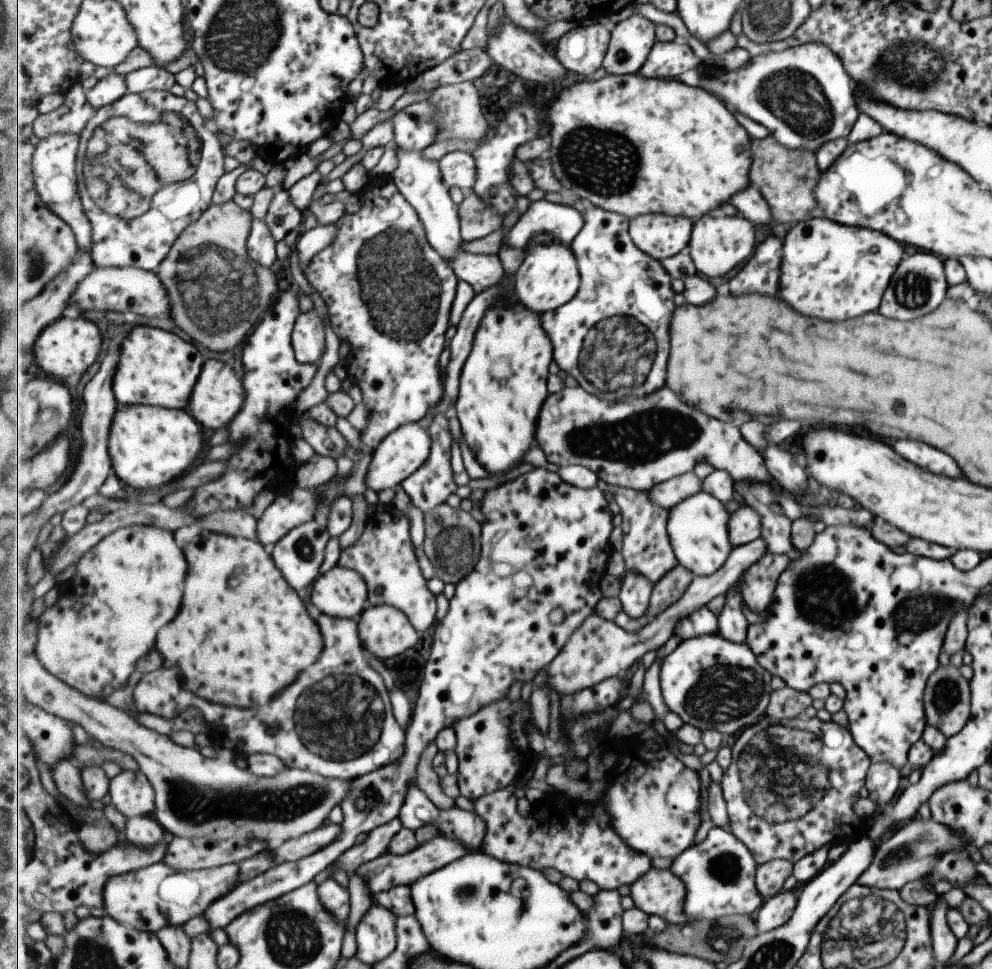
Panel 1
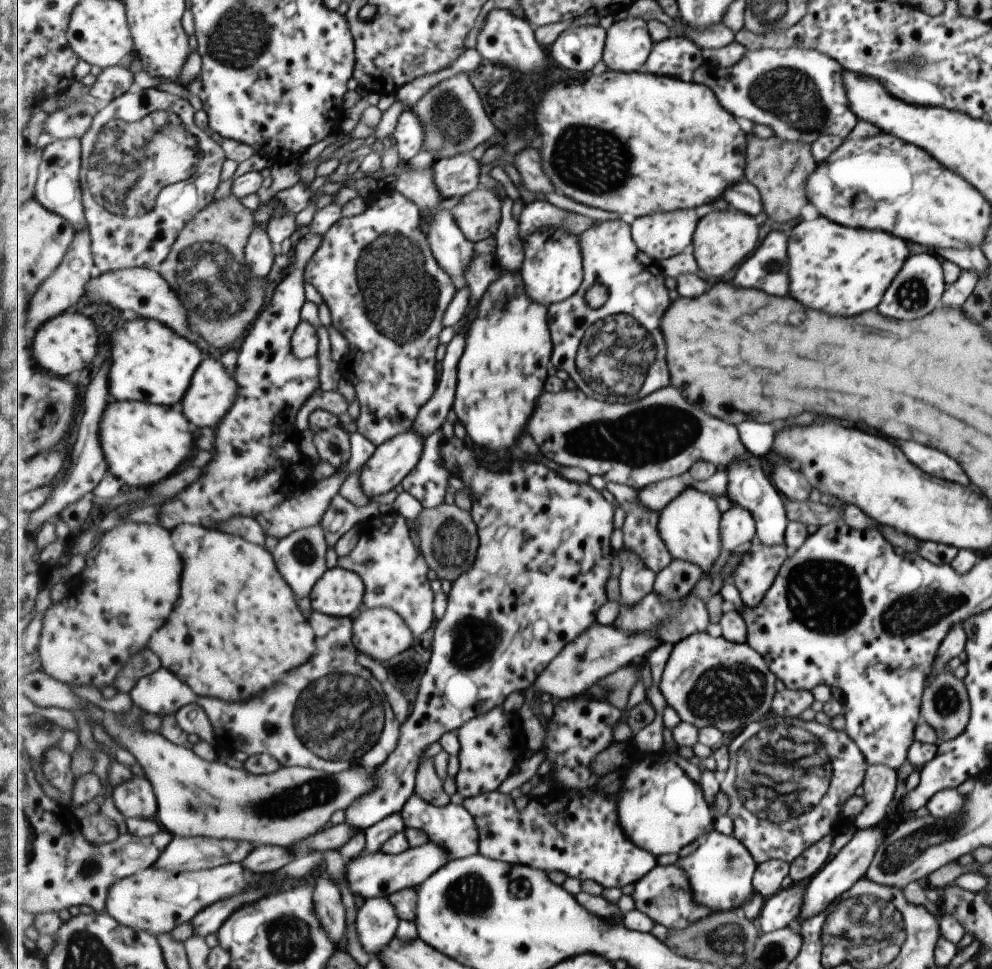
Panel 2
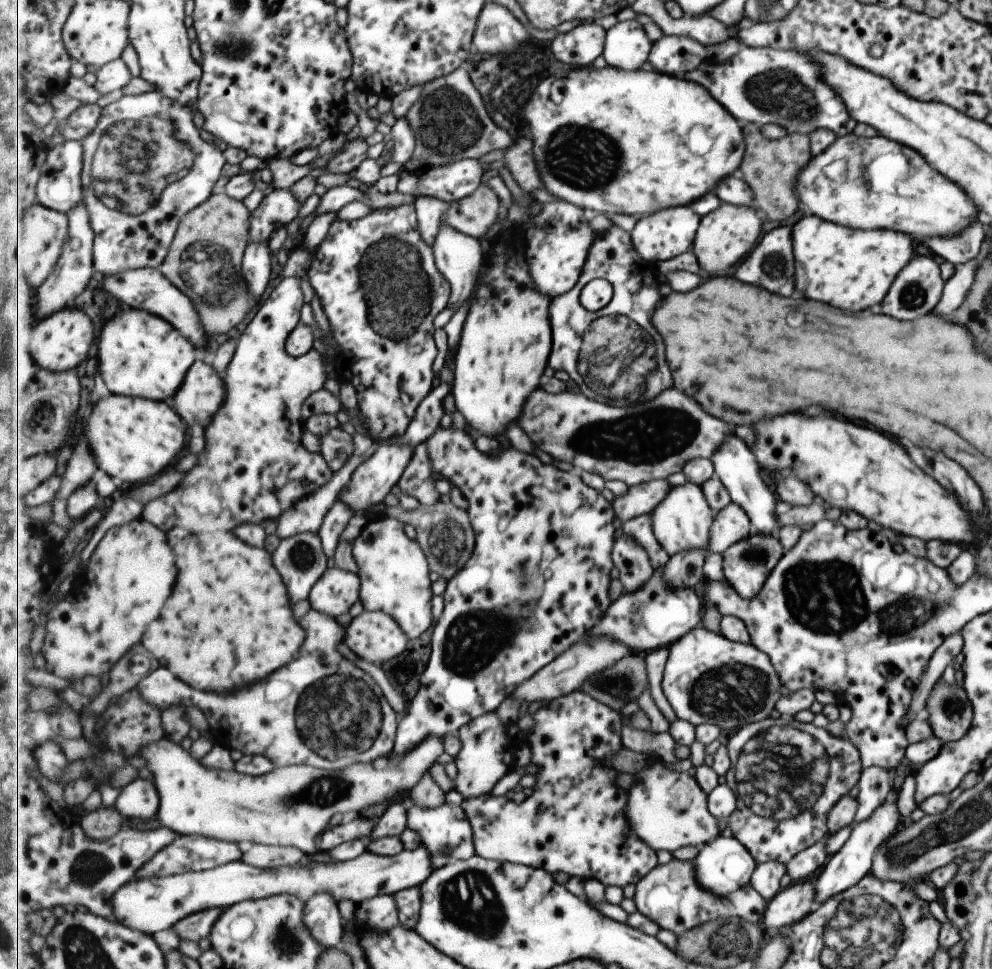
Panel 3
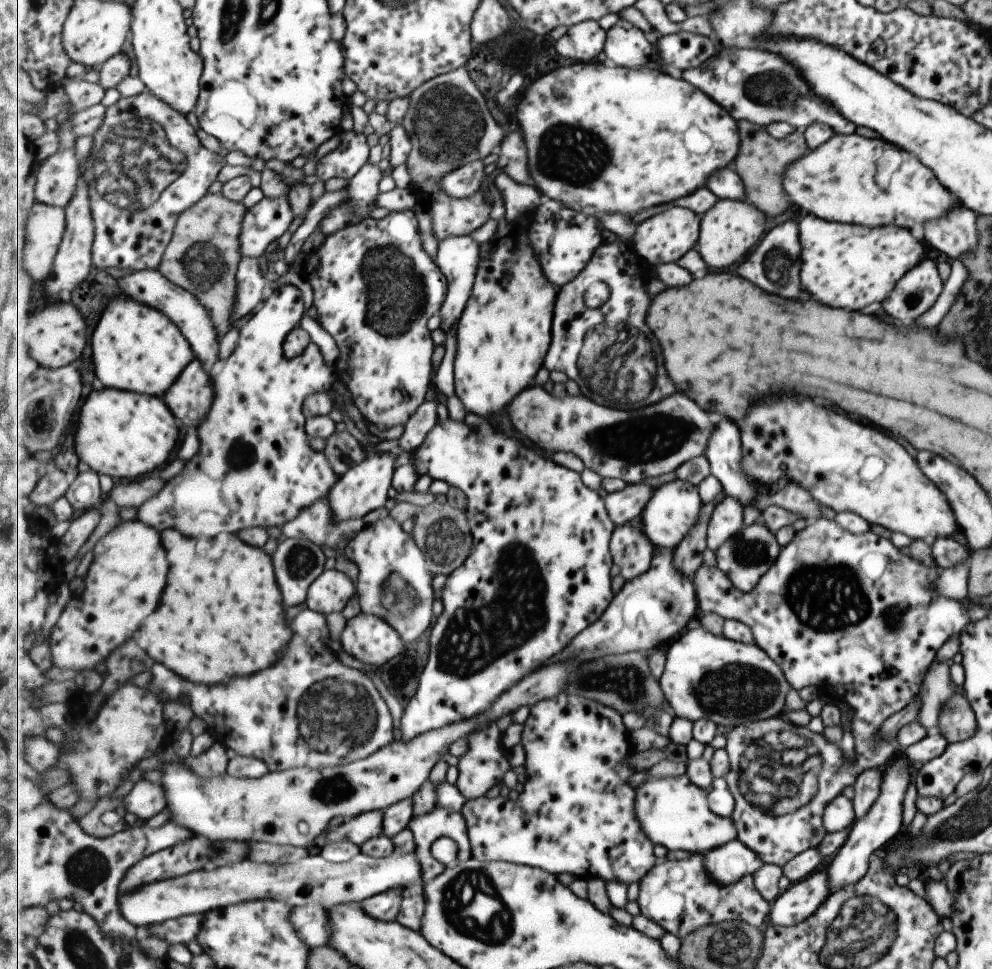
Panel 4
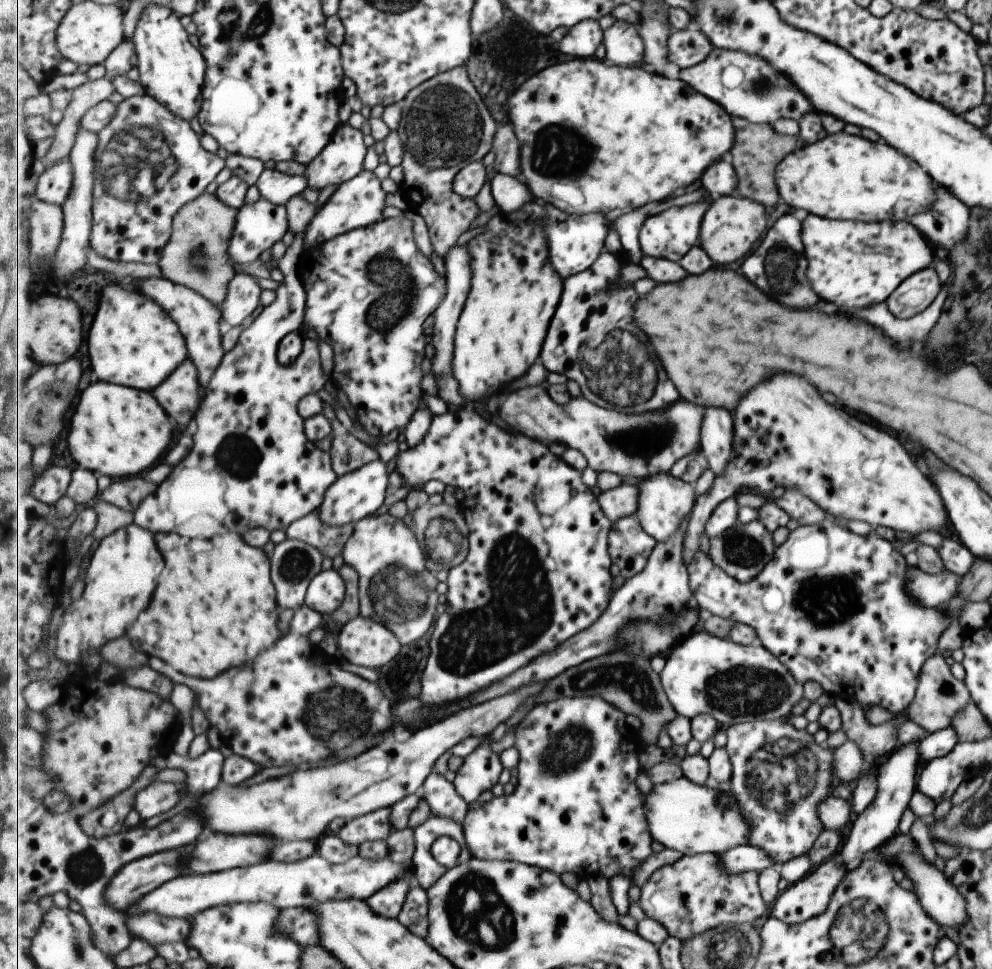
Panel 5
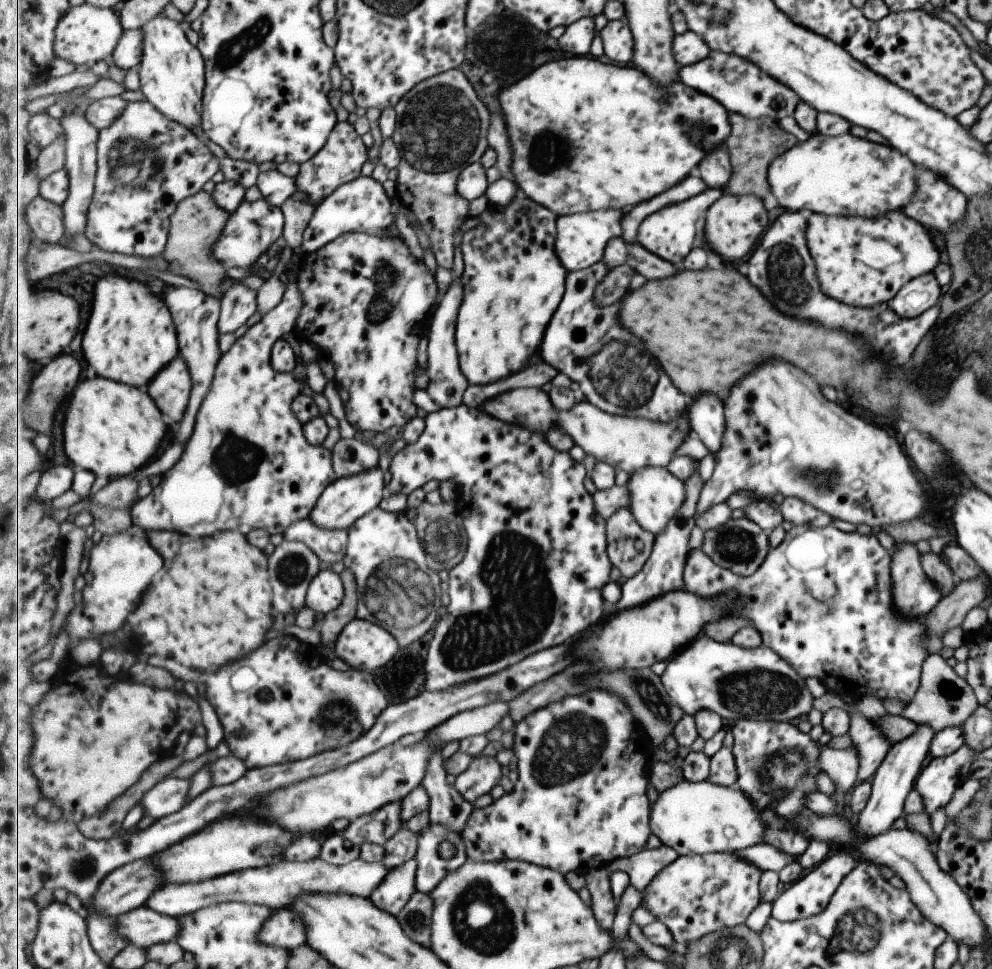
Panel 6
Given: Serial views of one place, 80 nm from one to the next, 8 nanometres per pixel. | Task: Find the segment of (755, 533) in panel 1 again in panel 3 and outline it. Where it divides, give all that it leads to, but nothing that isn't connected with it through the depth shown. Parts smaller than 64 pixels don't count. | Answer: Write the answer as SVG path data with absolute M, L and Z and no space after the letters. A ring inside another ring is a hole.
M735 501L723 507L711 529L710 550L722 554L732 544L746 539L753 532L749 513Z

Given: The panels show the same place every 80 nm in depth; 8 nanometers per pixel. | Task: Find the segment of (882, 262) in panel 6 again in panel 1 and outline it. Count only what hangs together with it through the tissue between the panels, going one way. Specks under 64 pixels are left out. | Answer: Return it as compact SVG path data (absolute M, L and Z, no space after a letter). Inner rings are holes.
M823 217L811 218L805 220L805 222L799 221L795 224L795 226L785 234L785 238L783 238L782 258L781 286L783 286L783 290L779 292L779 296L781 296L787 304L791 304L791 308L795 308L795 310L797 310L799 314L803 314L803 316L815 316L815 318L823 318L823 320L837 322L837 320L847 320L847 318L853 318L853 316L859 316L859 314L865 314L865 312L873 312L873 310L877 308L877 304L879 304L879 300L881 300L881 294L883 294L883 290L887 288L887 284L889 284L889 280L891 280L893 272L895 272L895 266L897 266L901 258L903 258L903 250L901 250L901 246L899 246L895 240L891 240L889 236L885 236L885 234L881 234L881 232L873 232L873 230L867 230L867 228L838 224L837 221L831 221L829 218Z

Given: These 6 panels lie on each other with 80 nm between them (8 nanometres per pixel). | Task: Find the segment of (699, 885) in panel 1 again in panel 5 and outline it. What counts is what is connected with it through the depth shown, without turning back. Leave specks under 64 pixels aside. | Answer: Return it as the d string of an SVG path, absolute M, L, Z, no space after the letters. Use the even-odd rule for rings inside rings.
M751 844L739 845L734 849L721 853L719 856L730 873L743 871L762 873L770 866L776 866L775 859L766 850Z

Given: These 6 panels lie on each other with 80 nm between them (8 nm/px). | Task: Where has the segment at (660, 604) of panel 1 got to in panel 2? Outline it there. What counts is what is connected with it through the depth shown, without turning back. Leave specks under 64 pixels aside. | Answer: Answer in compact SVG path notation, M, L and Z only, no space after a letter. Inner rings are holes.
M674 559L663 572L656 576L654 591L659 594L659 598L667 600L683 600L693 588L699 584L699 580L704 576L701 566L693 562Z

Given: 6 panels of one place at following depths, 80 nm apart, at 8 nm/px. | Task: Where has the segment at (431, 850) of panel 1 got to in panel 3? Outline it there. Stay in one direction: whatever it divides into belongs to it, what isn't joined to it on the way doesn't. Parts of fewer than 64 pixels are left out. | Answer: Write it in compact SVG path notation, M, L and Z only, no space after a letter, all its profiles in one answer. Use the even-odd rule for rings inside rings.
M423 846L384 857L365 851L350 861L327 861L321 855L304 856L297 866L263 870L245 862L231 862L202 872L183 872L172 876L147 876L132 879L113 896L113 914L125 927L157 935L172 929L189 916L211 908L234 907L245 900L291 895L309 902L319 893L331 893L338 902L352 900L357 906L379 895L421 886L434 872L434 860Z

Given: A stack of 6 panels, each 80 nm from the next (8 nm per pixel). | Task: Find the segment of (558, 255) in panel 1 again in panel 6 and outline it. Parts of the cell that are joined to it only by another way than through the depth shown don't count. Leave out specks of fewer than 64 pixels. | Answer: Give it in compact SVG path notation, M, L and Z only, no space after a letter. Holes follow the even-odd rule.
M627 208L627 212L611 209L599 210L599 212L575 213L558 217L556 251L568 272L583 270L601 261L607 244L609 244L613 238L623 238L624 228L622 223L624 222L624 217L630 214L630 212L631 208Z

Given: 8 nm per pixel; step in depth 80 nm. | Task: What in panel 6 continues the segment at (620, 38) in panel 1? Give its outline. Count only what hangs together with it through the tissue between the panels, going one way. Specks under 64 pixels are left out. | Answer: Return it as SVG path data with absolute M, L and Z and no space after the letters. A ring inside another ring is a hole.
M627 20L608 21L601 31L604 59L617 64L629 64L635 50L634 33Z

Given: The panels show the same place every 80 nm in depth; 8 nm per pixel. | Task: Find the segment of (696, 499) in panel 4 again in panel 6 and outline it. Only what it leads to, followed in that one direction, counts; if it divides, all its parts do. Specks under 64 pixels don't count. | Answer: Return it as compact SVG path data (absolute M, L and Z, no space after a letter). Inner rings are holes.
M648 466L629 476L630 509L635 520L655 536L665 530L666 524L674 518L686 499L685 483L667 467Z

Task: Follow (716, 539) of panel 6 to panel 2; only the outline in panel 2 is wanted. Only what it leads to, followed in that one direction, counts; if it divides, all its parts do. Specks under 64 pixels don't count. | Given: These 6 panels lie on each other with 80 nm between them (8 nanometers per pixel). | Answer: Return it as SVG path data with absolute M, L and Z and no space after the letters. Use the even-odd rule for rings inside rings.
M758 537L752 544L732 576L744 605L749 608L763 604L787 558L784 546L767 546Z

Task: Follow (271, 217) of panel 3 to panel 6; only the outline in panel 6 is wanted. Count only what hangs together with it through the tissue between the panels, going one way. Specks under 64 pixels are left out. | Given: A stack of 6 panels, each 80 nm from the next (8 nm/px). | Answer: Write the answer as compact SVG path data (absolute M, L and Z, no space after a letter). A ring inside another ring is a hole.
M263 198L257 202L245 201L235 212L230 213L227 226L222 230L218 246L214 248L214 255L226 268L252 269L255 262L269 250L271 244L277 242L284 234L284 212L278 206L273 206Z

